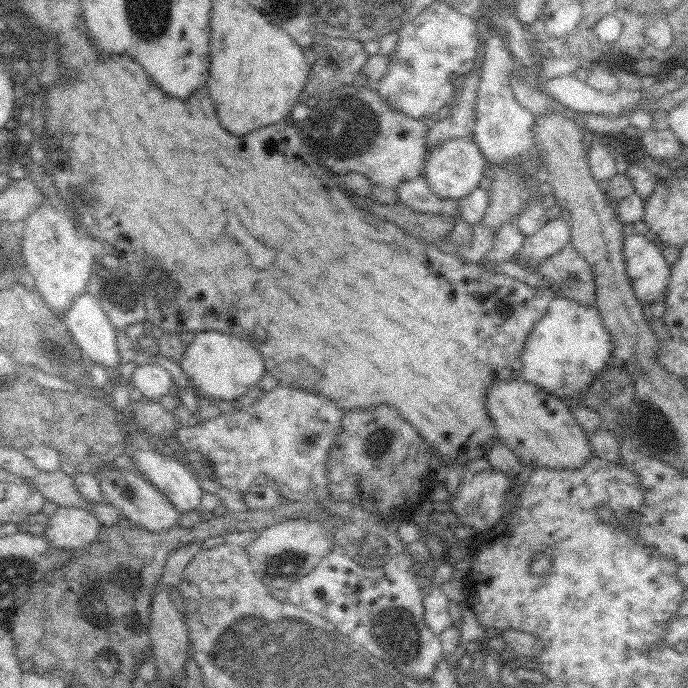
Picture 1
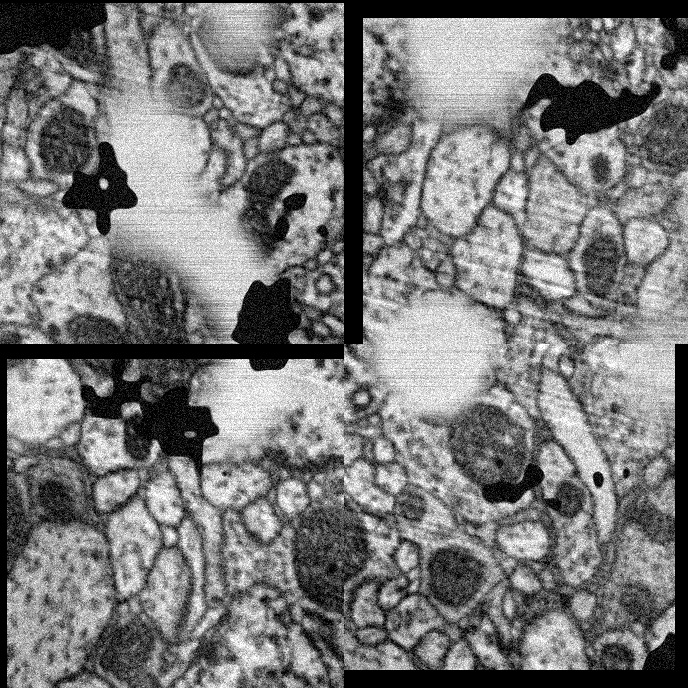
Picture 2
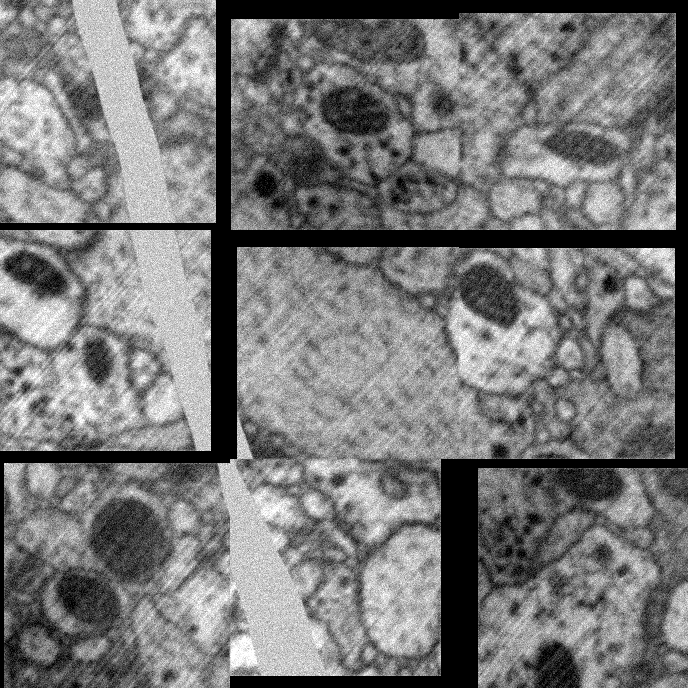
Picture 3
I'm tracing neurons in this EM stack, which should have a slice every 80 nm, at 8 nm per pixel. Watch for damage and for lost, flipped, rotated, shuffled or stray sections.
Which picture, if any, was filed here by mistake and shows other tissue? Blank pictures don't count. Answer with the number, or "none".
2

